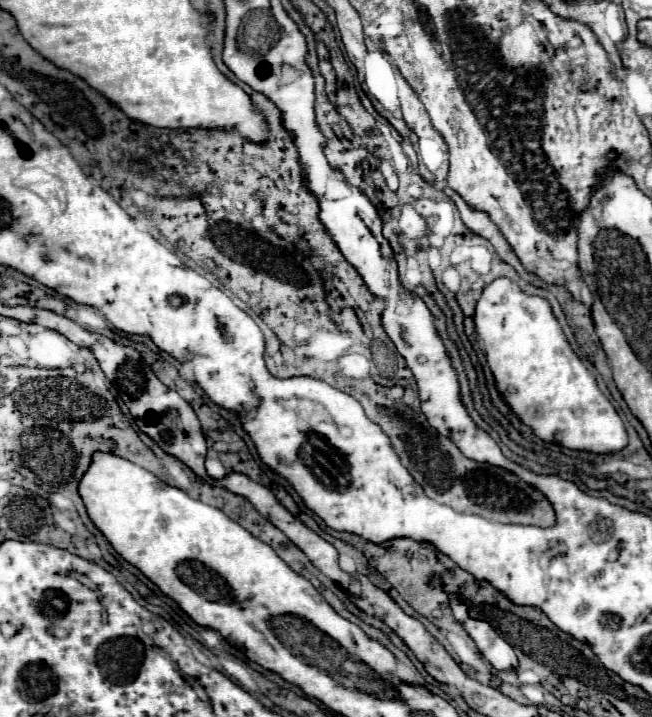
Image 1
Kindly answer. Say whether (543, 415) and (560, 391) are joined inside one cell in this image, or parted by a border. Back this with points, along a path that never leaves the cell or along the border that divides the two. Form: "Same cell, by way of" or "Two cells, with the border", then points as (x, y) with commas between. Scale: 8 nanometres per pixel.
Same cell, by way of (552, 406)

